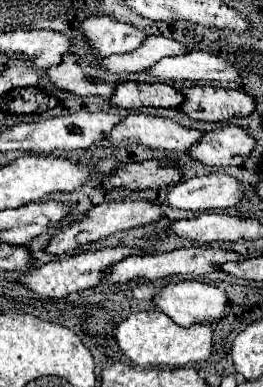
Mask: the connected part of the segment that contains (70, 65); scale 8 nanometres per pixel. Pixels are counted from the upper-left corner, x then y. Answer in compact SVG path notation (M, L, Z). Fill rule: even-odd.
M63 54L61 64L47 70L47 78L55 88L71 92L71 94L77 94L77 96L109 98L113 94L113 90L115 90L115 84L89 80L83 74L81 66L77 64L77 58L71 56L71 54Z

